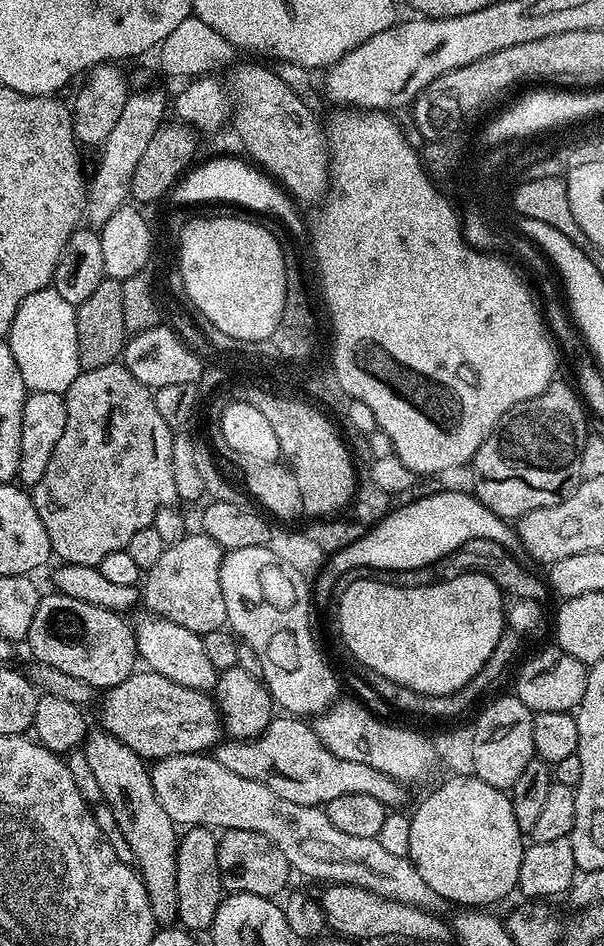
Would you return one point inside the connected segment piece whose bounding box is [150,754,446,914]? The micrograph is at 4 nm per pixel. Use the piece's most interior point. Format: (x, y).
(196, 790)

